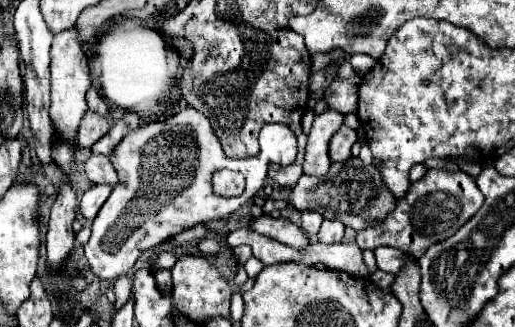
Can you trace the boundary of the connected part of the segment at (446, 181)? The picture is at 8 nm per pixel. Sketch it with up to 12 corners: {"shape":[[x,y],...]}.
{"shape":[[429,170],[361,250],[421,258],[453,236],[485,196],[465,172]]}

